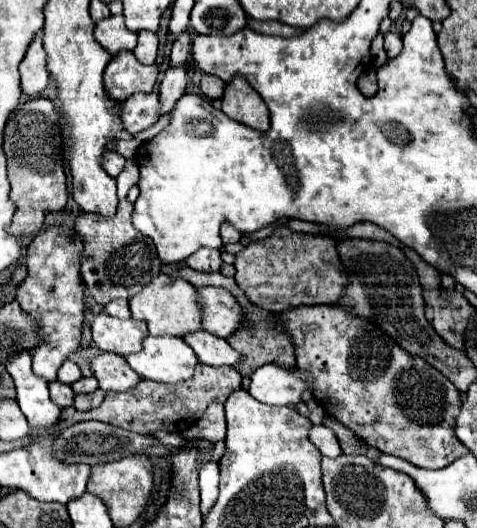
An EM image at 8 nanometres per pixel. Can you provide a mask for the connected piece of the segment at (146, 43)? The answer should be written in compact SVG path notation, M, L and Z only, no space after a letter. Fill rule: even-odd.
M139 31L139 43L135 47L135 57L143 63L143 65L153 65L155 57L157 57L157 35L151 31Z

